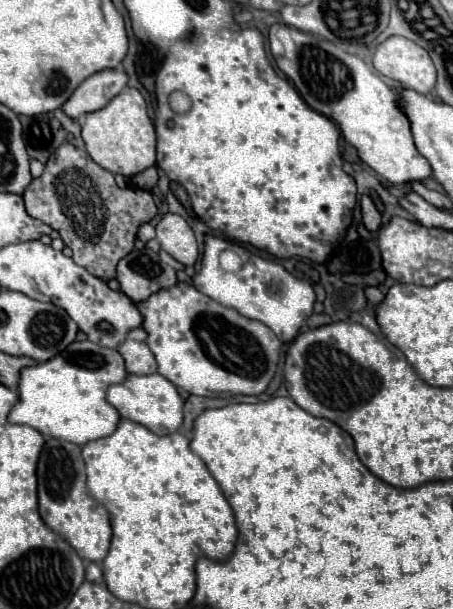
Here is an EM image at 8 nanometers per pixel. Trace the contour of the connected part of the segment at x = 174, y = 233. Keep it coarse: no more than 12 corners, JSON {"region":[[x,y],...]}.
{"region":[[163,215],[155,231],[163,251],[195,265],[199,249],[181,215]]}

